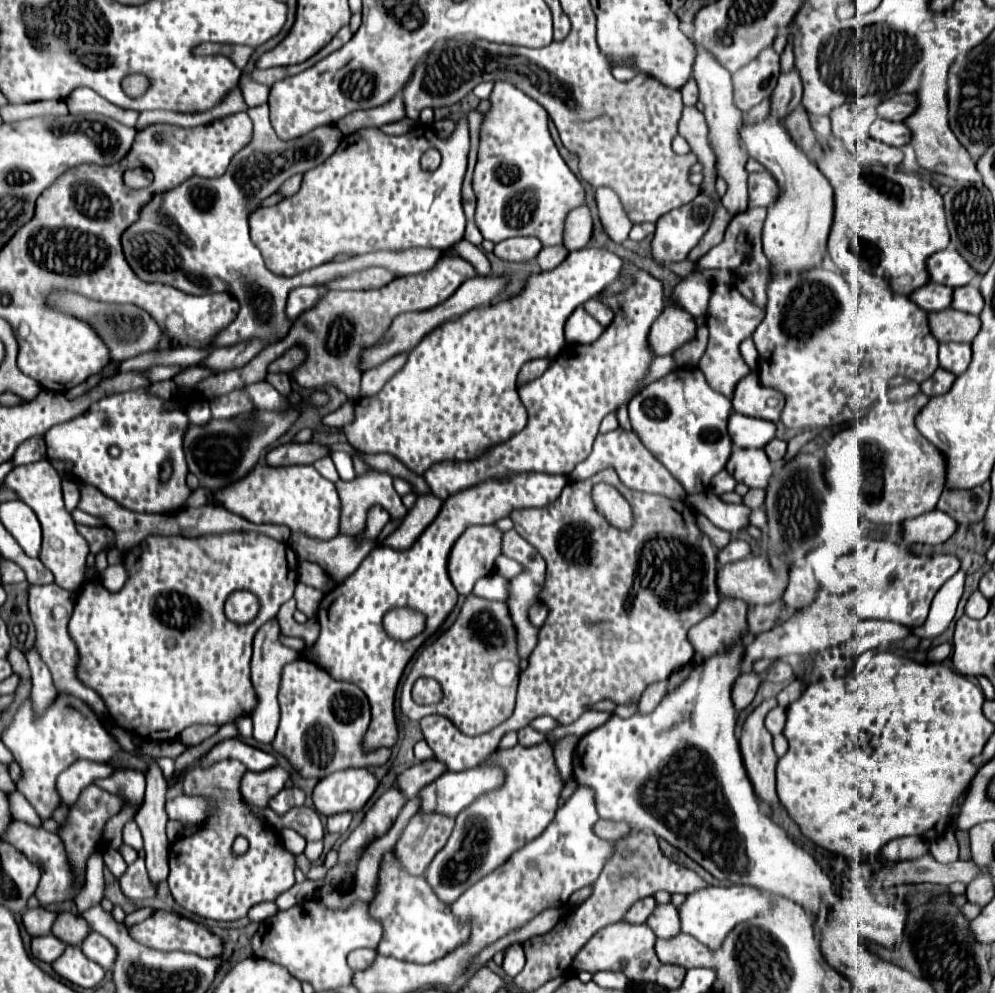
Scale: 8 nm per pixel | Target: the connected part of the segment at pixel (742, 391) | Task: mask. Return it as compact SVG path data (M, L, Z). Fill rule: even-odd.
M749 374L739 382L733 396L733 410L745 416L779 422L783 412L783 394L775 388L767 388L759 382L757 374Z

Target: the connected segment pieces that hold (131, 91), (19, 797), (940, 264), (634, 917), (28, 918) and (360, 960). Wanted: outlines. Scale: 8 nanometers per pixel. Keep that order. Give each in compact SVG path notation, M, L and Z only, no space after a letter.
M133 74L123 80L122 86L128 96L141 96L149 87L149 79L142 74Z
M13 792L13 794L9 794L11 796L11 804L15 806L15 814L19 814L19 820L23 820L23 822L27 822L27 824L31 824L31 826L35 826L35 828L41 828L41 816L33 810L33 806L27 802L27 798L23 796L23 794L19 794L19 792Z
M945 248L943 252L937 252L929 258L929 274L933 282L943 282L951 288L967 286L979 276L979 272L971 270L963 256L951 248Z
M653 896L651 898L643 898L643 900L635 902L635 906L631 906L631 910L625 916L625 920L633 922L633 924L643 924L643 922L647 922L647 918L653 914L655 908L657 908L657 900Z
M33 908L23 912L23 926L31 936L51 934L51 926L55 920L57 920L57 912L45 908Z
M365 948L365 950L353 950L351 954L349 954L349 958L347 958L347 962L349 962L349 966L353 968L353 970L365 970L365 968L369 968L371 964L373 964L373 960L375 960L375 950L369 950L369 948Z

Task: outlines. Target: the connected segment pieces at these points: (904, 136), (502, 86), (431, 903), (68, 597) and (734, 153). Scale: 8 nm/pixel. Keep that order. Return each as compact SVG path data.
M877 120L871 126L871 136L879 142L885 142L889 146L905 146L911 142L911 130L903 122L889 122L889 120Z
M495 82L495 88L491 92L491 110L483 122L479 160L473 174L473 190L477 196L475 222L485 240L497 244L513 236L537 236L541 242L545 242L545 246L561 244L563 220L567 212L575 206L585 204L585 190L557 152L557 146L547 130L547 120L547 110L533 98L509 82Z
M387 852L379 870L377 896L371 902L371 916L383 922L383 938L379 942L381 956L393 956L415 964L429 964L467 942L467 926L459 926L449 906L435 898L435 892L421 876L409 876L399 870L393 852Z
M47 584L47 586L31 586L29 588L29 610L31 610L31 618L33 618L35 628L37 628L35 646L39 648L39 654L43 658L43 662L51 670L57 690L63 690L63 692L73 694L73 696L81 698L83 702L87 702L101 720L113 720L111 714L107 712L107 706L101 700L101 696L95 694L95 690L87 688L77 678L75 668L79 666L79 652L77 652L77 646L75 646L75 642L73 642L73 638L69 636L69 630L67 630L67 622L69 622L69 618L73 614L73 606L75 606L73 594L69 590L63 590L61 586Z
M697 46L693 76L699 86L699 102L703 102L707 110L703 114L711 130L711 144L715 146L719 176L725 178L727 182L727 192L722 197L722 204L734 216L744 212L748 207L748 172L745 172L747 156L743 154L743 150L739 150L739 138L735 138L735 130L739 130L739 122L741 122L741 110L733 102L731 74L715 60L715 56L709 50L705 50L703 46Z

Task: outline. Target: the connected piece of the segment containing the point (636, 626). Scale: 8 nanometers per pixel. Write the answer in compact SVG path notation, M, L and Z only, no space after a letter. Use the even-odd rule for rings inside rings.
M605 468L587 480L569 482L557 502L549 508L513 510L511 520L515 522L515 530L527 538L547 562L543 600L551 614L541 626L539 644L529 658L527 670L521 672L517 704L511 718L481 736L463 736L447 718L439 718L437 714L421 720L425 742L435 752L435 758L451 772L485 762L487 756L497 750L505 732L521 730L537 716L551 716L561 726L569 726L599 700L609 698L617 704L625 704L639 698L645 686L669 678L673 670L681 670L691 662L695 652L687 640L687 630L711 616L721 602L717 590L717 548L697 526L695 512L685 504L679 504L679 500L661 494L637 494L627 490L621 486L613 468ZM599 482L615 486L631 504L635 522L629 530L617 530L597 512L591 490Z

